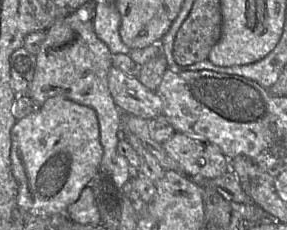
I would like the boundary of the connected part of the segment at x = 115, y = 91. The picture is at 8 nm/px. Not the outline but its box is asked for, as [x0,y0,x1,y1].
[108,67,163,120]

